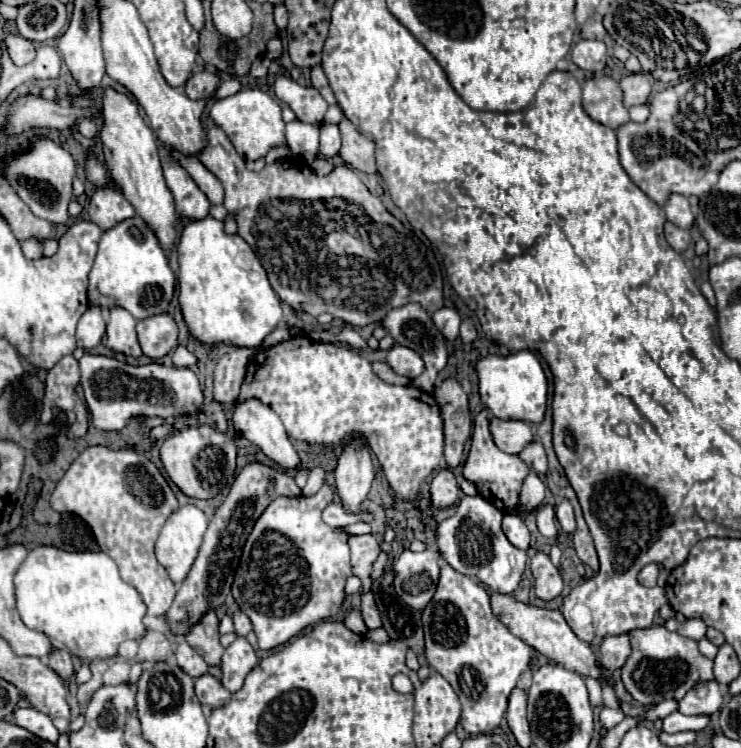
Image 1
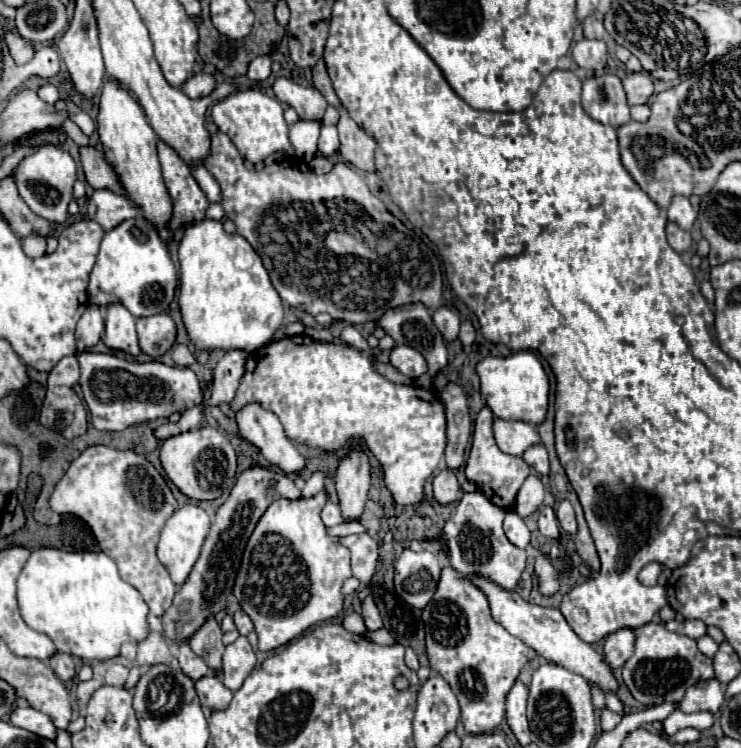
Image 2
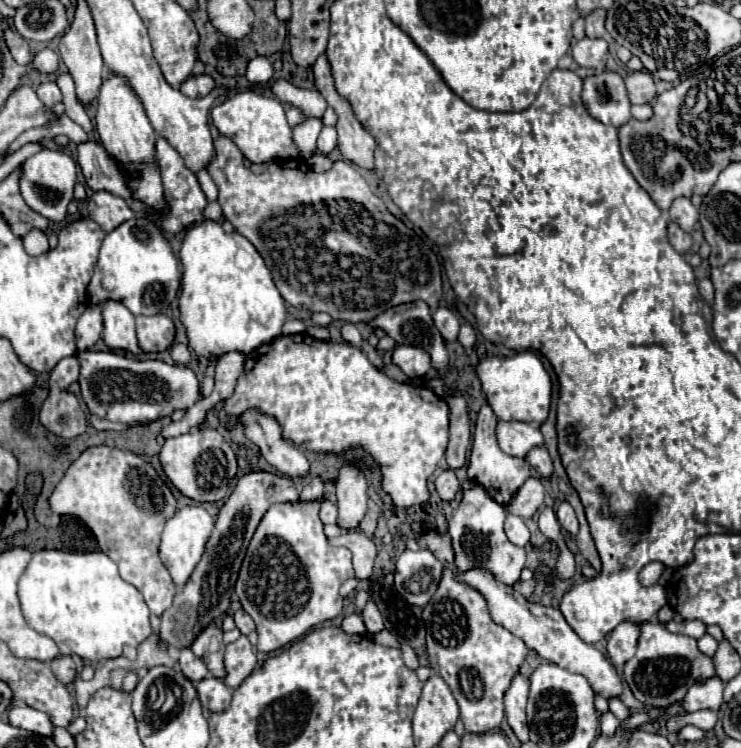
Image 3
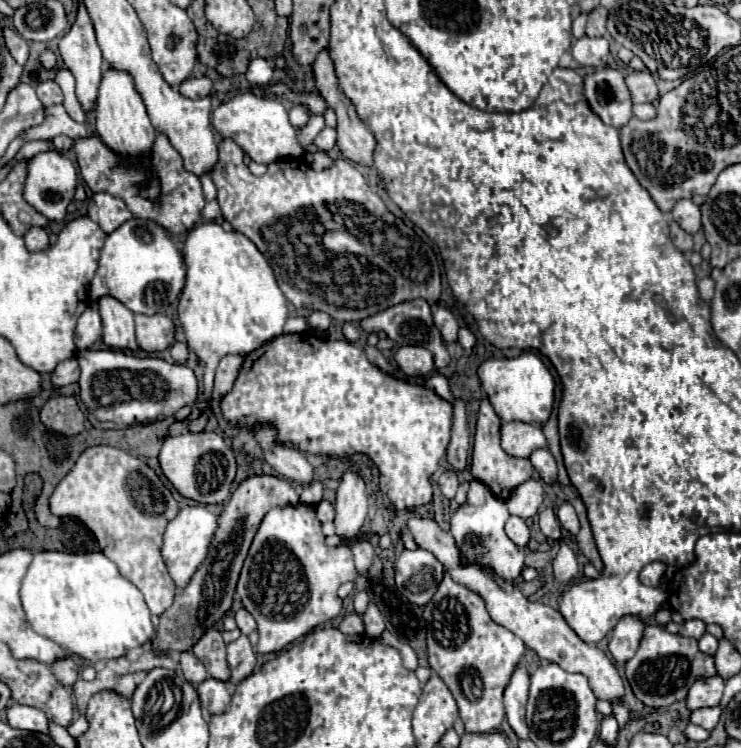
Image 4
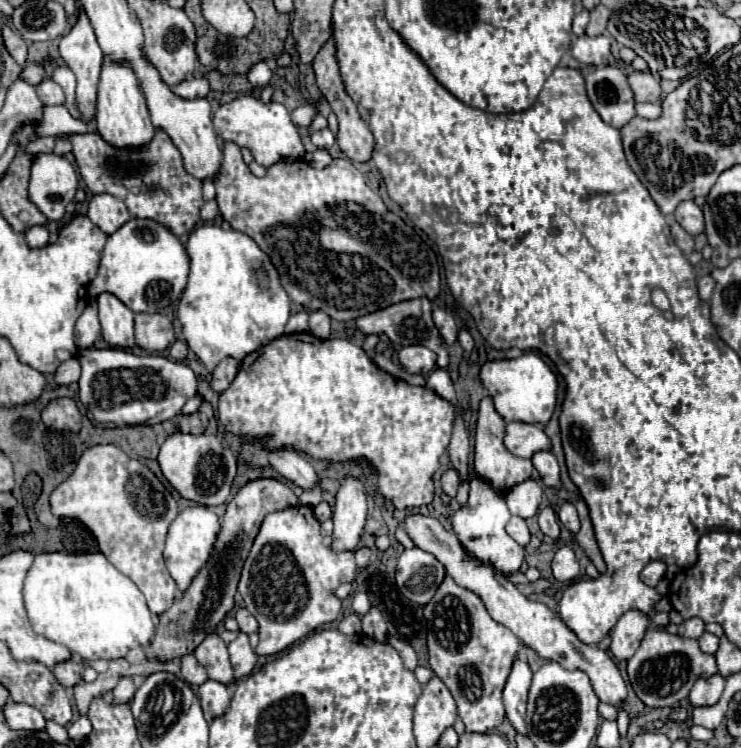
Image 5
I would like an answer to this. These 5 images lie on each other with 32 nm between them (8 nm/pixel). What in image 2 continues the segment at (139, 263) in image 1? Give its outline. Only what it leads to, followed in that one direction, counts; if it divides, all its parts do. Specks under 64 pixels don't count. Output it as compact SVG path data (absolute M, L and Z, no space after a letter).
M136 216L124 220L104 234L94 270L90 274L88 300L96 306L122 304L132 316L146 318L168 310L176 292L176 284L178 276L168 246L160 240L150 222L146 222L142 216Z

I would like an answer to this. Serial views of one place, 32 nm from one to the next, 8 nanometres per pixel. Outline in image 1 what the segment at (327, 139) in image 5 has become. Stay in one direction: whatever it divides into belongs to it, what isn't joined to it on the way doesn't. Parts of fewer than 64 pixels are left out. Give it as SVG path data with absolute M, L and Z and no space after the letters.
M322 124L320 126L320 154L324 158L332 158L340 152L342 138L340 128L336 124Z

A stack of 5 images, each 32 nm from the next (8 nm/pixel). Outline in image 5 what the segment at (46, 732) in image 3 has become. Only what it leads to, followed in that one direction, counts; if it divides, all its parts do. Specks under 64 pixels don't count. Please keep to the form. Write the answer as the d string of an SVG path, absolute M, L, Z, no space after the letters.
M10 700L4 706L4 716L12 730L46 730L46 718L34 706Z

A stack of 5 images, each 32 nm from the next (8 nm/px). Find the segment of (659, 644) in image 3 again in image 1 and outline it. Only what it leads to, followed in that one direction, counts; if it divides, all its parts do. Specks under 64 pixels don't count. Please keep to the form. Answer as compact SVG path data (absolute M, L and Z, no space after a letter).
M664 626L632 630L630 638L632 654L622 666L622 682L624 688L632 694L632 698L640 704L656 704L664 698L680 700L692 686L700 682L710 682L714 678L712 660L700 654L696 640L686 640L676 632L668 632Z

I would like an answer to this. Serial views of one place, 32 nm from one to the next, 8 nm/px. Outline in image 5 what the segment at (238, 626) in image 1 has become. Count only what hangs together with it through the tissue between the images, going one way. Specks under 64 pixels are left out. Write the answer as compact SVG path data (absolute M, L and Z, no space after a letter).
M240 608L240 610L236 612L236 620L238 620L240 632L244 632L244 634L252 634L252 632L258 630L258 622L256 622L256 618L254 618L246 608Z

